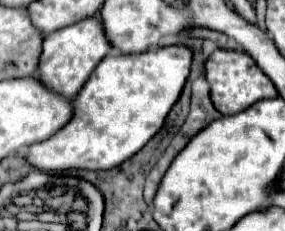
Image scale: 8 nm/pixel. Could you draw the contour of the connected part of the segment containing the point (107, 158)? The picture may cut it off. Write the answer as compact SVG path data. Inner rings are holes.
M183 44L141 54L109 54L73 100L73 120L51 138L33 144L27 160L45 172L69 168L109 170L137 154L163 126L191 72L193 50Z

